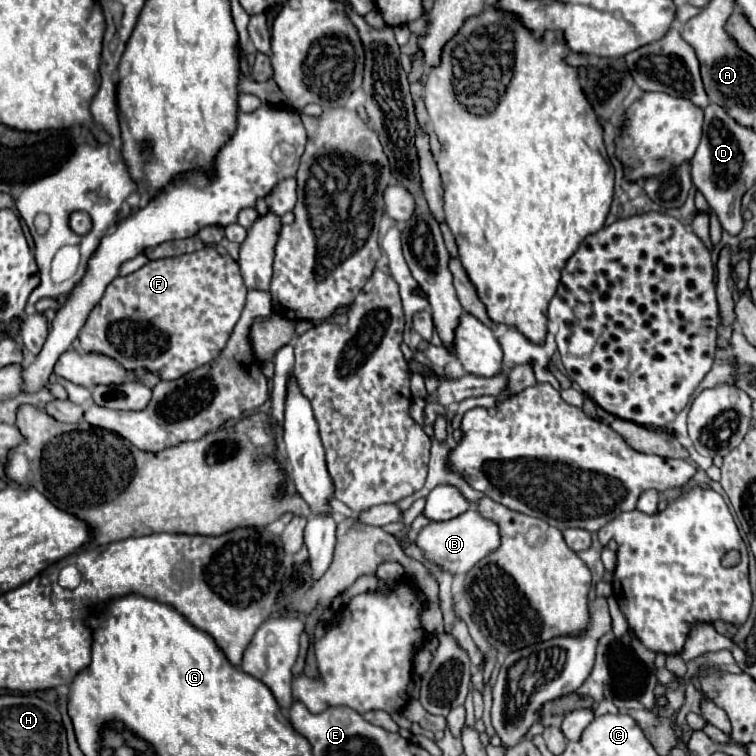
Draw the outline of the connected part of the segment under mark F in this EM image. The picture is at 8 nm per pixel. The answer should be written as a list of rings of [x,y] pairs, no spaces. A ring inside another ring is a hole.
[[[205,246],[193,254],[151,260],[133,274],[117,276],[107,286],[101,302],[91,310],[81,328],[79,342],[85,352],[109,354],[127,370],[147,368],[149,372],[159,374],[161,380],[173,380],[217,358],[241,316],[245,296],[247,286],[239,274],[239,264],[229,254],[219,254],[213,246]]]

